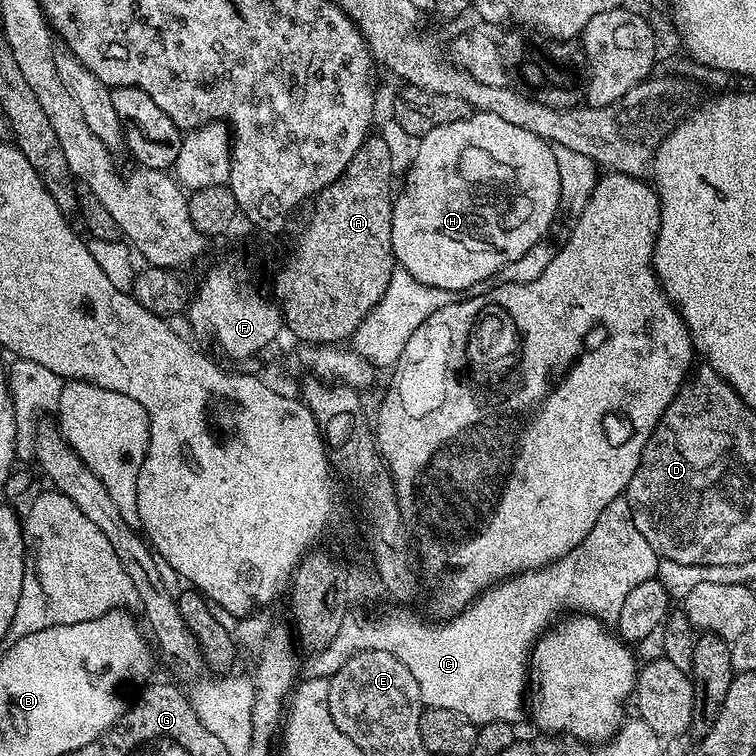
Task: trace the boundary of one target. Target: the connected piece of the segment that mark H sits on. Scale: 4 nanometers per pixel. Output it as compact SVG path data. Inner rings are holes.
M473 111L471 116L462 122L450 122L446 126L438 126L424 136L419 137L415 145L412 162L403 177L404 189L395 193L392 201L392 254L397 265L409 272L414 279L431 288L450 290L457 294L466 293L466 284L472 284L481 277L491 276L492 268L501 269L506 262L515 262L535 244L541 243L548 236L548 228L557 220L560 212L558 167L555 161L555 150L547 140L538 138L538 134L530 134L530 130L522 130L522 126L514 126L495 114Z

